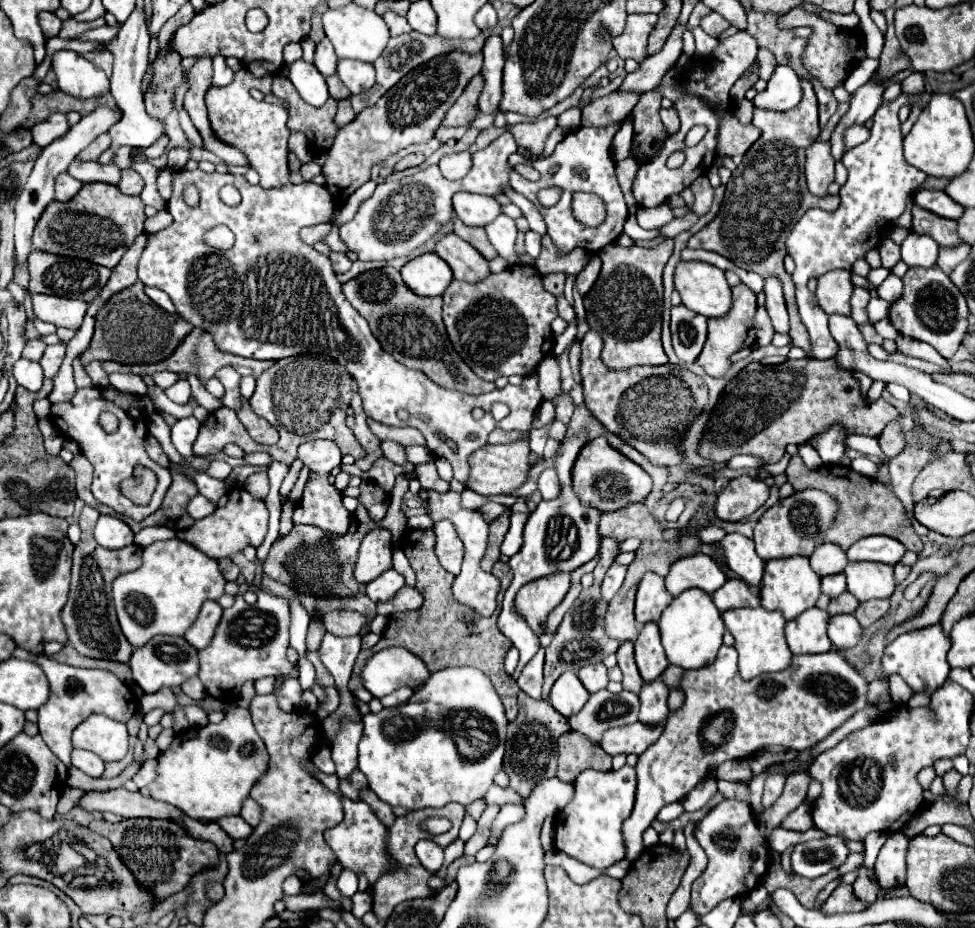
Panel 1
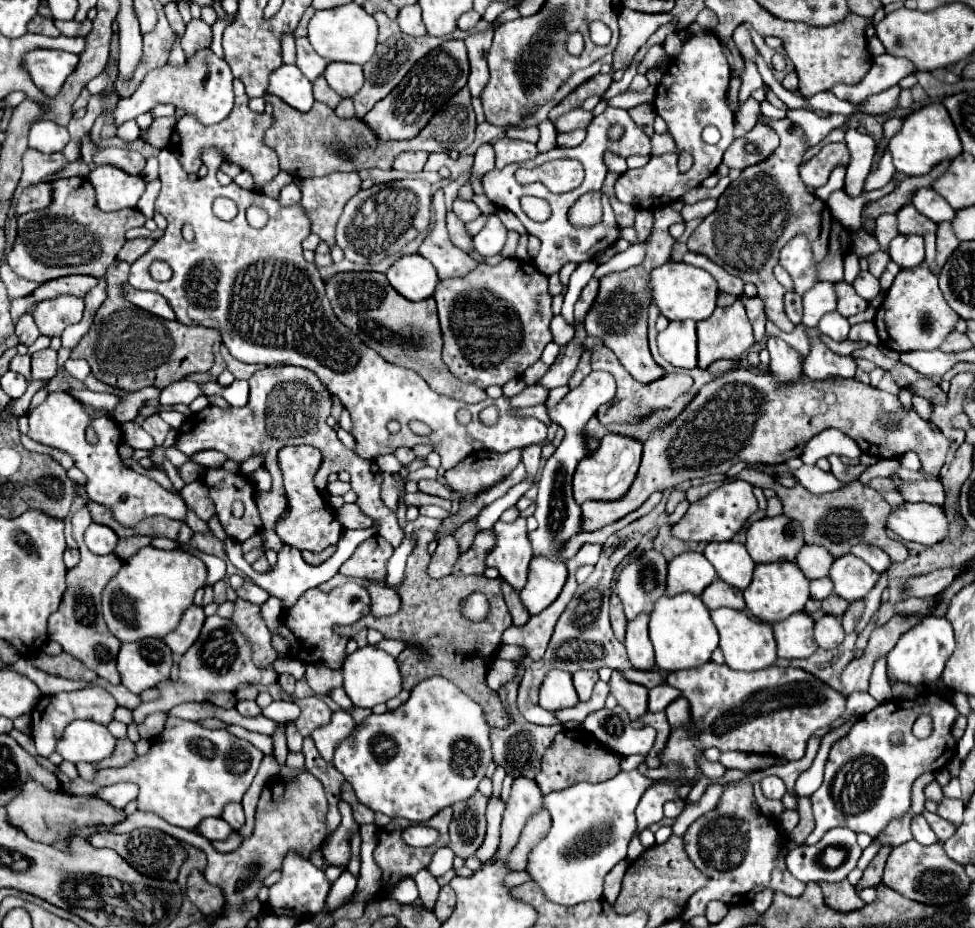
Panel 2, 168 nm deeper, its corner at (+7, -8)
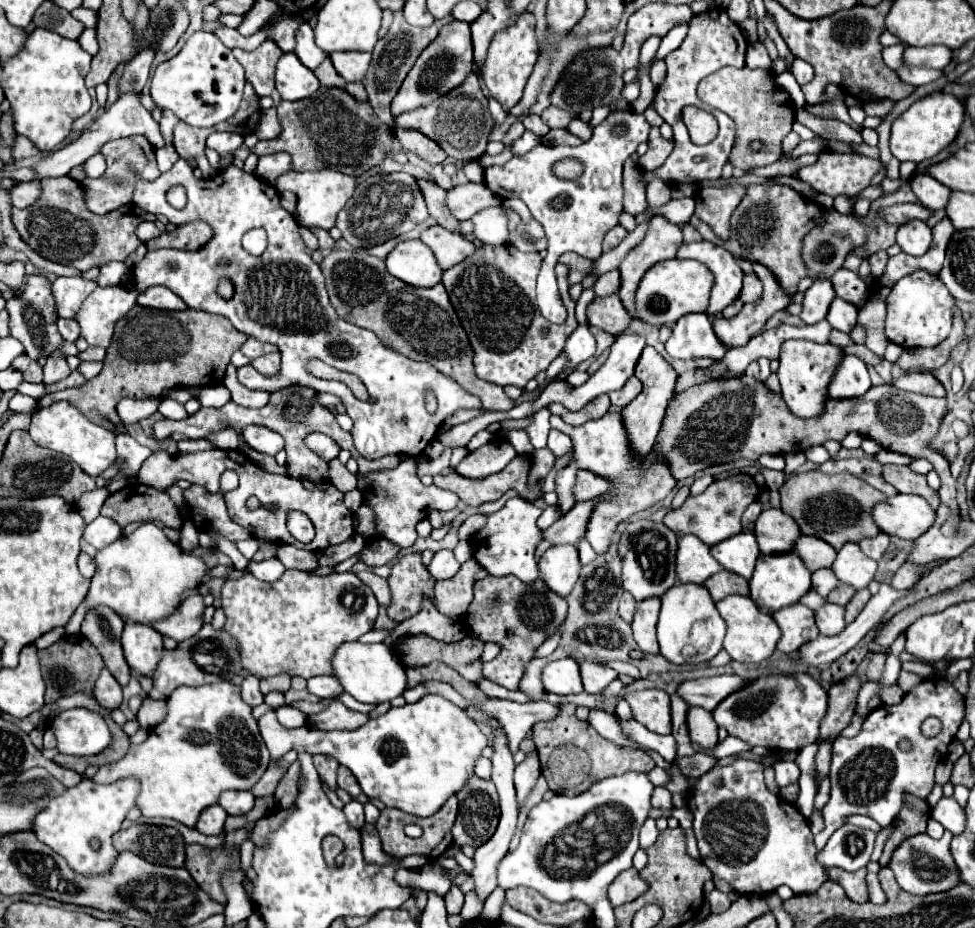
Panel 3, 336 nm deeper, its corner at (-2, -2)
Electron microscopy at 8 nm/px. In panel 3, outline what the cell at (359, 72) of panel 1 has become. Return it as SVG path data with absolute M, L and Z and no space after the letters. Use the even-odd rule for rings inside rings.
M336 51L330 55L330 59L346 81L362 81L370 65L370 53L362 51Z

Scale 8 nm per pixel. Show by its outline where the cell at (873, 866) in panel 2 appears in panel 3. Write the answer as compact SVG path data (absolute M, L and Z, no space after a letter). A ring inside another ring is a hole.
M906 795L906 801L898 813L898 817L894 819L894 829L888 837L888 841L884 843L884 853L880 857L880 867L886 867L894 849L912 835L918 833L926 833L926 823L930 819L930 803L926 799L920 797L910 797Z

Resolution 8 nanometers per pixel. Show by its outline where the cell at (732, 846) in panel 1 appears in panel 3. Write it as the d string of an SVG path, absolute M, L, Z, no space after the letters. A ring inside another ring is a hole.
M736 759L726 767L710 769L688 791L686 803L688 809L694 813L694 833L698 839L698 849L702 853L704 865L714 875L726 879L740 895L766 895L776 891L780 885L788 885L796 895L814 893L828 877L826 867L818 865L816 861L816 845L808 819L798 811L798 807L766 789L762 771L764 767L760 763ZM716 779L722 779L724 785L716 787Z

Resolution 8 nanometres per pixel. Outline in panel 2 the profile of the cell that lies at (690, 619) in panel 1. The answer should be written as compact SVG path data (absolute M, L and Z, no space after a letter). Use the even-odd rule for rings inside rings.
M681 593L675 597L663 595L651 613L649 637L655 647L657 667L665 671L701 667L711 659L713 651L719 647L719 635L711 621L709 609L693 593Z

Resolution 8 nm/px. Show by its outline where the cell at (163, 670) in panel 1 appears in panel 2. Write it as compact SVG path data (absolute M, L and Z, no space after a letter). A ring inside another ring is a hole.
M141 639L137 643L123 643L117 655L117 669L121 673L121 683L131 693L143 693L167 681L171 675L171 667L173 667L173 653L163 639Z

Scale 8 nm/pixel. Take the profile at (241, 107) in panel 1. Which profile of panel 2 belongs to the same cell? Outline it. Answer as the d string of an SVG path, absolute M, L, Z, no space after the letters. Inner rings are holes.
M233 81L235 87L235 105L233 111L221 121L215 123L213 127L205 127L203 123L197 123L197 119L193 119L193 115L185 115L179 123L177 123L177 131L171 137L171 145L169 151L173 151L173 155L177 155L179 163L183 165L183 169L187 173L197 173L199 167L203 165L201 161L201 151L205 147L215 147L223 153L225 161L239 165L241 169L249 171L253 175L255 181L255 189L261 191L265 183L269 183L281 169L279 169L279 159L277 153L273 149L269 149L269 145L265 145L265 131L273 125L273 117L265 115L265 113L253 113L247 107L247 93L243 89L241 81Z

